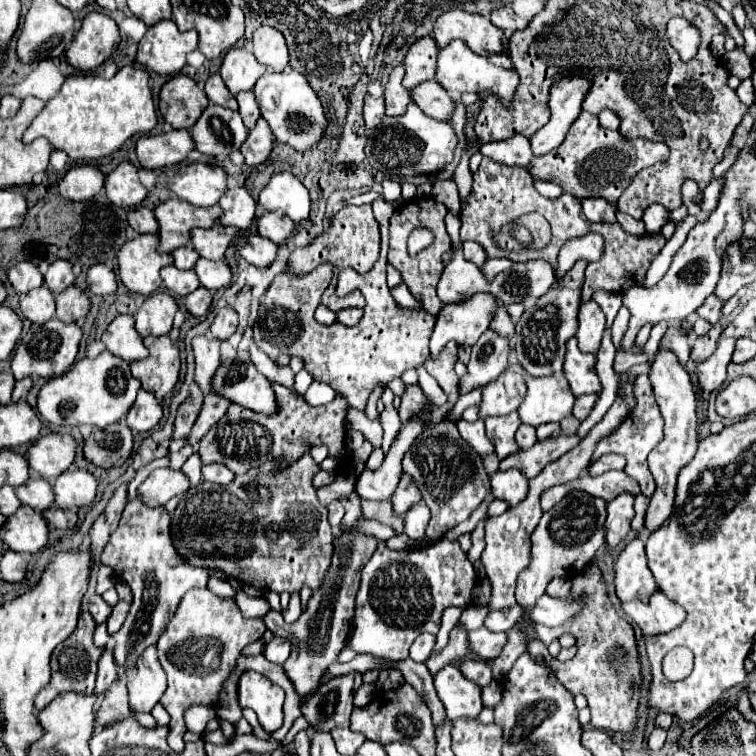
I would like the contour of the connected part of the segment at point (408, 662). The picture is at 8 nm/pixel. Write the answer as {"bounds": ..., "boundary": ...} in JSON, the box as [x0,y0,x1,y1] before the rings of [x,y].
{"bounds":[395,659,447,725],"boundary":[[[405,659],[405,661],[397,661],[395,669],[399,669],[405,677],[405,681],[413,687],[417,687],[417,691],[421,693],[421,697],[425,699],[431,715],[433,715],[433,723],[439,725],[443,723],[447,717],[445,717],[445,709],[435,693],[435,687],[433,687],[433,675],[429,673],[427,665],[425,663],[419,663],[419,661],[413,661],[413,659]]]}

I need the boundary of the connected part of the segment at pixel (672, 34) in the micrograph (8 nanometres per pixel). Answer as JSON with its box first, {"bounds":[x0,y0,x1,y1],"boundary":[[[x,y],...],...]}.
{"bounds":[667,19,699,59],"boundary":[[[671,19],[669,21],[669,29],[667,29],[667,37],[671,39],[671,45],[677,49],[677,53],[685,59],[691,59],[697,53],[697,45],[699,45],[699,33],[697,29],[685,19]]]}

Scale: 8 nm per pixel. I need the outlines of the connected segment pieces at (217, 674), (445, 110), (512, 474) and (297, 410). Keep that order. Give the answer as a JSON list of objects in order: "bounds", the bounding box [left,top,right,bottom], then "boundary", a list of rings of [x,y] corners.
[{"bounds":[157,589,265,751],"boundary":[[[191,589],[169,621],[165,633],[157,641],[159,661],[167,673],[167,691],[161,697],[161,705],[171,715],[171,733],[167,737],[169,747],[175,751],[183,749],[185,735],[185,711],[191,705],[217,705],[219,693],[233,673],[237,655],[247,643],[261,639],[265,633],[263,621],[247,619],[241,615],[235,601],[219,599],[209,589]]]},{"bounds":[413,81,455,121],"boundary":[[[427,81],[417,85],[413,91],[413,101],[433,119],[437,121],[449,121],[451,115],[455,113],[455,101],[437,85],[437,81]]]},{"bounds":[491,469,527,507],"boundary":[[[519,469],[497,471],[491,477],[491,491],[495,499],[505,501],[509,507],[517,505],[527,495],[527,479]]]},{"bounds":[199,383,349,475],"boundary":[[[279,383],[271,384],[275,394],[279,413],[275,417],[253,413],[241,405],[231,405],[225,413],[225,417],[205,433],[205,437],[199,443],[199,455],[205,465],[221,463],[229,467],[235,475],[245,475],[251,469],[259,469],[265,463],[283,459],[283,465],[293,465],[307,447],[327,445],[329,457],[341,459],[341,449],[345,449],[347,439],[347,411],[349,403],[345,397],[335,397],[335,401],[311,407],[301,395],[295,395],[293,391],[285,389]]]}]

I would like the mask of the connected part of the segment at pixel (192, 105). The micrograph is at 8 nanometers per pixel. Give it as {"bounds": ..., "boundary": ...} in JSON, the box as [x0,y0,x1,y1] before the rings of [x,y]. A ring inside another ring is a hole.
{"bounds":[159,75,207,129],"boundary":[[[187,75],[171,77],[159,93],[159,111],[173,129],[191,129],[207,103],[205,91]]]}

